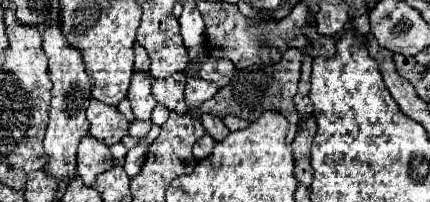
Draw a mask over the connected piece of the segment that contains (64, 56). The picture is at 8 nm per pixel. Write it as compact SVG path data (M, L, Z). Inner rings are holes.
M59 22L49 24L47 30L43 32L43 50L49 58L47 74L53 82L51 102L49 102L49 124L47 124L47 134L43 138L43 148L49 156L45 172L49 176L55 176L57 180L69 178L69 182L71 182L77 172L75 170L77 144L89 132L89 122L85 118L85 104L91 100L91 80L85 74L81 52L67 42L65 34L61 32Z

